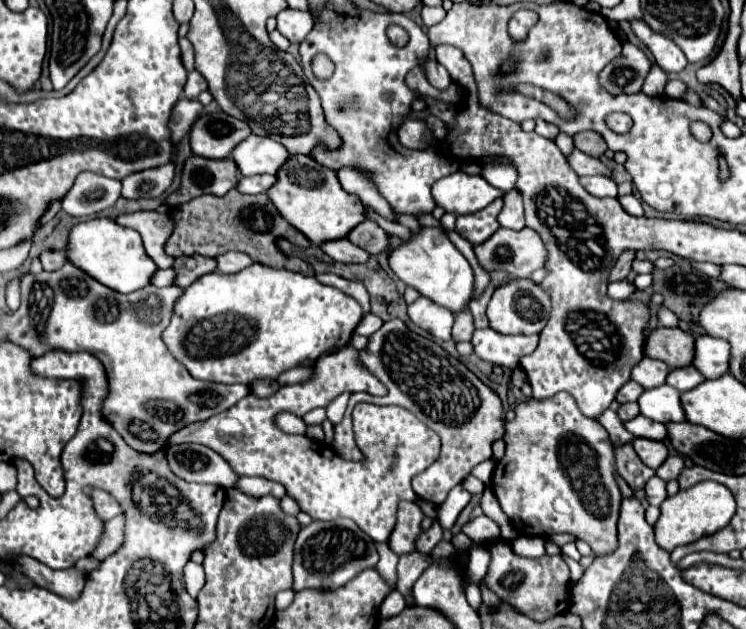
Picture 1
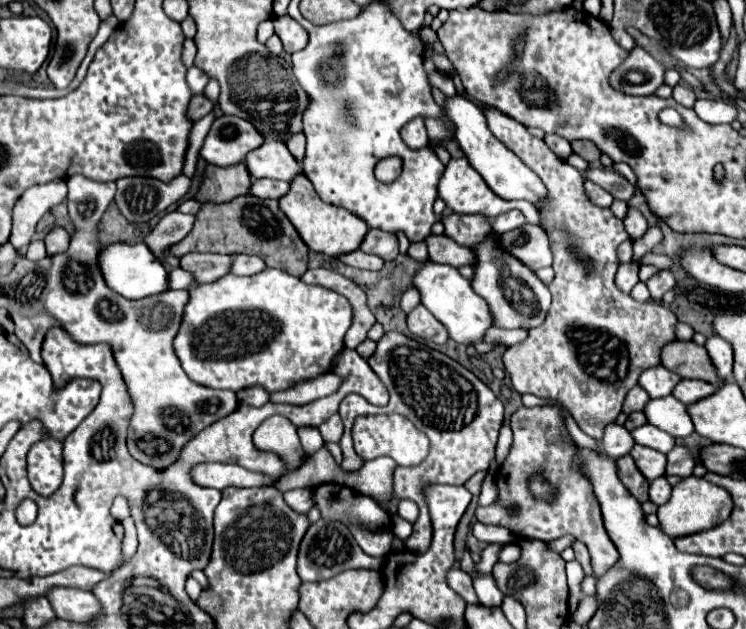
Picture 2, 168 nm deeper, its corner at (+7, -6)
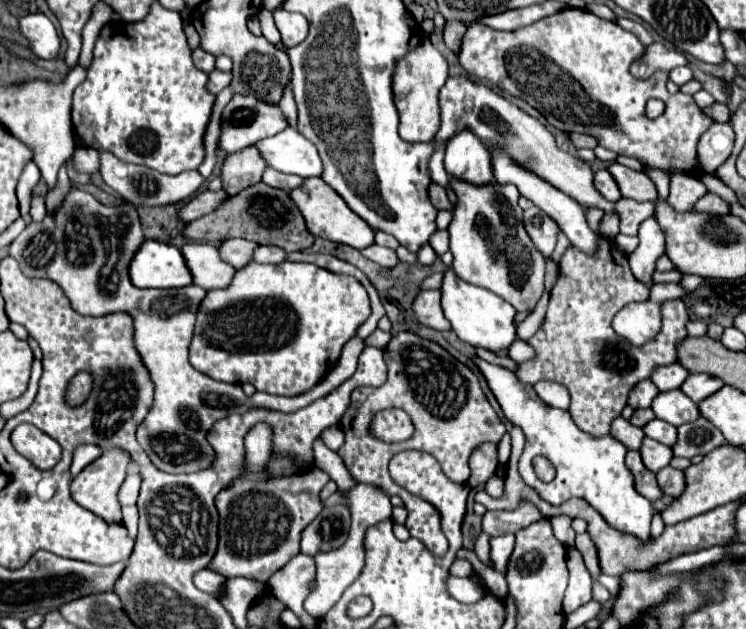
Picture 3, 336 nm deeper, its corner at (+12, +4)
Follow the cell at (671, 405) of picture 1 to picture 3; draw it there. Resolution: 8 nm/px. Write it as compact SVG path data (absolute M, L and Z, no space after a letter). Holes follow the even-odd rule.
M670 390L670 392L660 392L654 402L652 410L656 418L672 424L672 426L682 426L686 422L696 422L700 418L698 404L692 402L682 390Z

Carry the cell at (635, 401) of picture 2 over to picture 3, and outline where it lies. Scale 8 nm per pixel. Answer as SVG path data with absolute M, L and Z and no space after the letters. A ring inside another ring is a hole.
M642 380L632 392L630 392L630 398L628 398L628 406L632 406L634 410L636 408L650 408L652 400L656 398L660 390L656 388L656 384L652 380Z

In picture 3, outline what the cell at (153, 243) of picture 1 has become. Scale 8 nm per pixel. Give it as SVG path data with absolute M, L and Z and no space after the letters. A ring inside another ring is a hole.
M220 188L220 190L206 190L206 192L200 192L200 194L196 194L182 210L180 210L180 218L184 220L184 222L192 222L192 220L196 220L196 218L200 218L200 216L204 216L204 214L210 214L212 210L216 210L222 202L226 202L226 198L228 198L230 194L224 190L224 188Z

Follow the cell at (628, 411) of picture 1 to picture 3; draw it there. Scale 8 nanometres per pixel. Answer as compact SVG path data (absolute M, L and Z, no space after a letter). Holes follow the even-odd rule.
M644 408L644 410L634 410L634 416L630 418L630 422L632 422L634 426L642 428L642 426L646 426L650 420L654 420L654 418L656 418L654 412L652 412L650 408Z

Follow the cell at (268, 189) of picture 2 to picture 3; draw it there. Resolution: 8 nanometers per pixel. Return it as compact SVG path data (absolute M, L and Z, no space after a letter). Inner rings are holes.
M268 168L268 170L264 172L262 180L264 180L268 186L280 188L280 190L294 190L294 188L298 188L298 186L304 182L304 178L300 178L300 176L276 172L276 170L272 170L272 168Z

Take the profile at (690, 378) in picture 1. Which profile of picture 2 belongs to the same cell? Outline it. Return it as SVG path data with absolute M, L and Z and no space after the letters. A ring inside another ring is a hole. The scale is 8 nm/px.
M681 380L675 388L673 388L673 396L677 400L681 400L683 404L693 404L709 394L713 394L717 390L715 384L709 384L705 380Z

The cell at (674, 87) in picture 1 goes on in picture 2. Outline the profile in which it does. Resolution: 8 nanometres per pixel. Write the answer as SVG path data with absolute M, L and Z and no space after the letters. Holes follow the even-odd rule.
M677 84L675 88L673 88L673 100L677 102L677 104L681 104L681 106L687 106L687 108L691 108L693 104L695 104L695 94L693 94L693 90L689 88L689 86L685 86L685 84Z

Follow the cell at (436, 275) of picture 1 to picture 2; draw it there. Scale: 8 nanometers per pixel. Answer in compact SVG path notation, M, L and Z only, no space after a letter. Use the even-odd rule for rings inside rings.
M425 260L421 268L413 274L413 286L421 294L421 304L447 328L449 338L453 338L459 344L471 344L479 342L489 326L493 326L493 320L489 316L487 302L477 296L471 288L471 282L459 274L455 266L439 264L435 260Z

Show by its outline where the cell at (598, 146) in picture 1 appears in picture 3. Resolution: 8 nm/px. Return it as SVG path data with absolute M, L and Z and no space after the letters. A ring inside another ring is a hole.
M570 134L570 140L576 148L596 148L598 146L596 138L592 138L588 134Z

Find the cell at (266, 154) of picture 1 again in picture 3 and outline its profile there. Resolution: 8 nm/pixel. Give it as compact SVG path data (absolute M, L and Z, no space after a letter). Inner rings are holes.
M292 126L276 136L264 138L256 144L256 148L262 152L264 160L274 170L298 174L302 178L322 174L322 162L316 146L304 136L300 136L300 132Z

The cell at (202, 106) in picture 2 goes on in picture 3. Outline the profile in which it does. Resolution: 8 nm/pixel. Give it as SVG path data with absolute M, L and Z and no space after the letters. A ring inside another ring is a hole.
M212 70L212 74L210 74L210 82L208 82L208 88L210 88L212 94L218 94L222 88L228 86L228 82L232 82L232 72Z

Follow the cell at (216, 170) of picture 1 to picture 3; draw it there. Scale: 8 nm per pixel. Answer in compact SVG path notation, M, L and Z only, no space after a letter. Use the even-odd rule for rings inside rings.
M248 146L236 154L228 154L222 166L222 182L228 194L238 194L240 190L262 180L266 170L264 158L260 158L260 150L256 146Z

